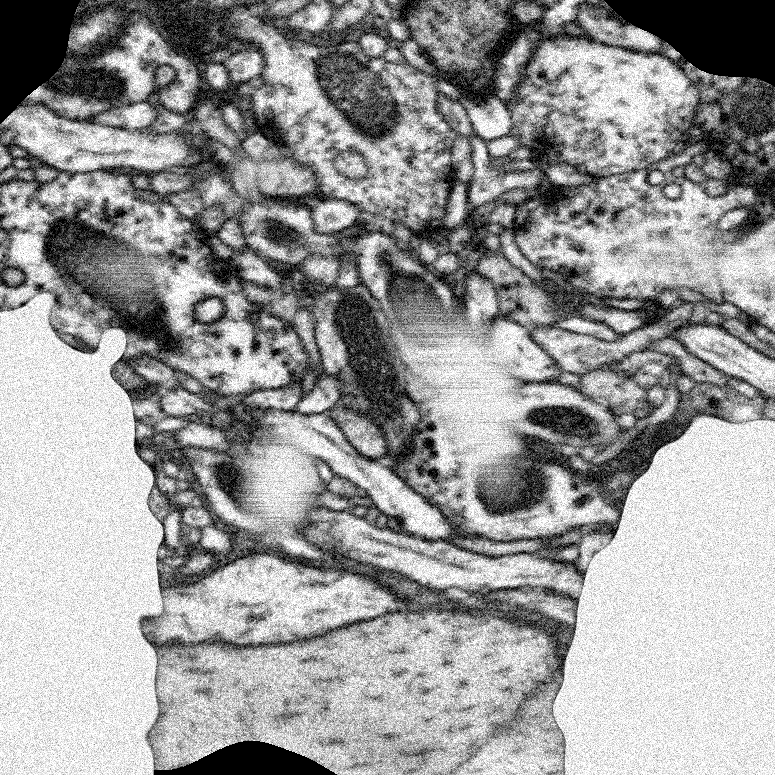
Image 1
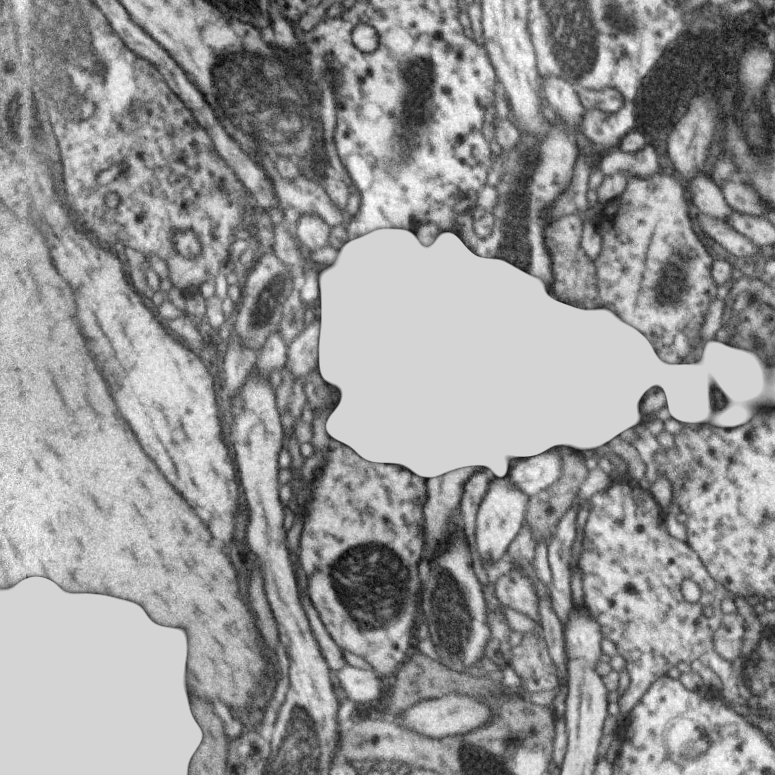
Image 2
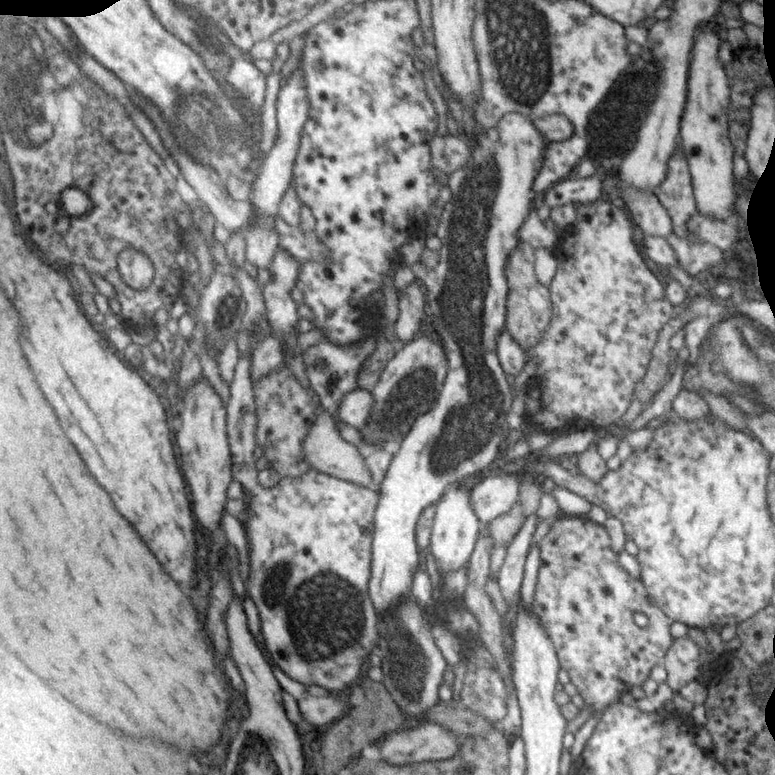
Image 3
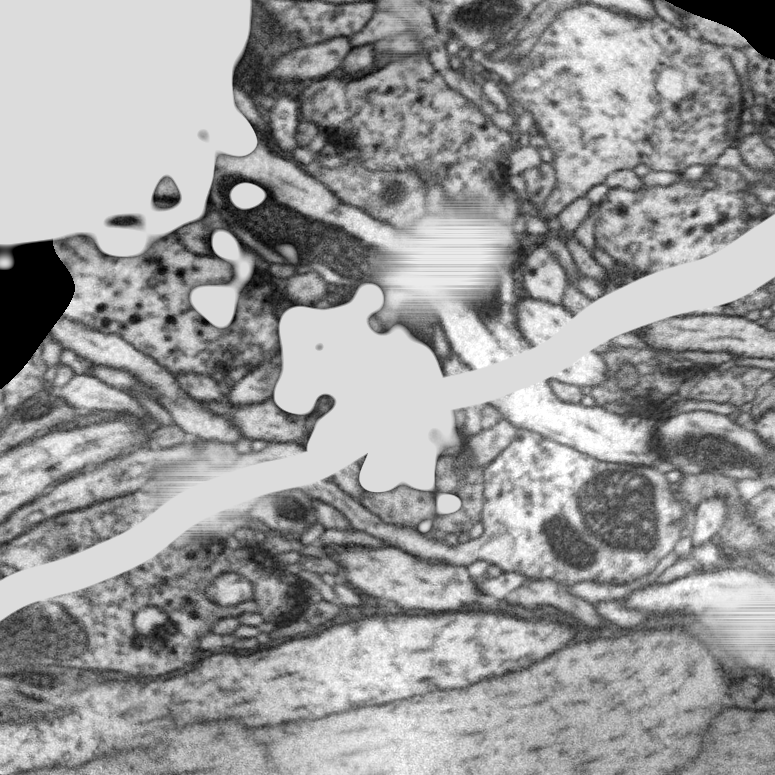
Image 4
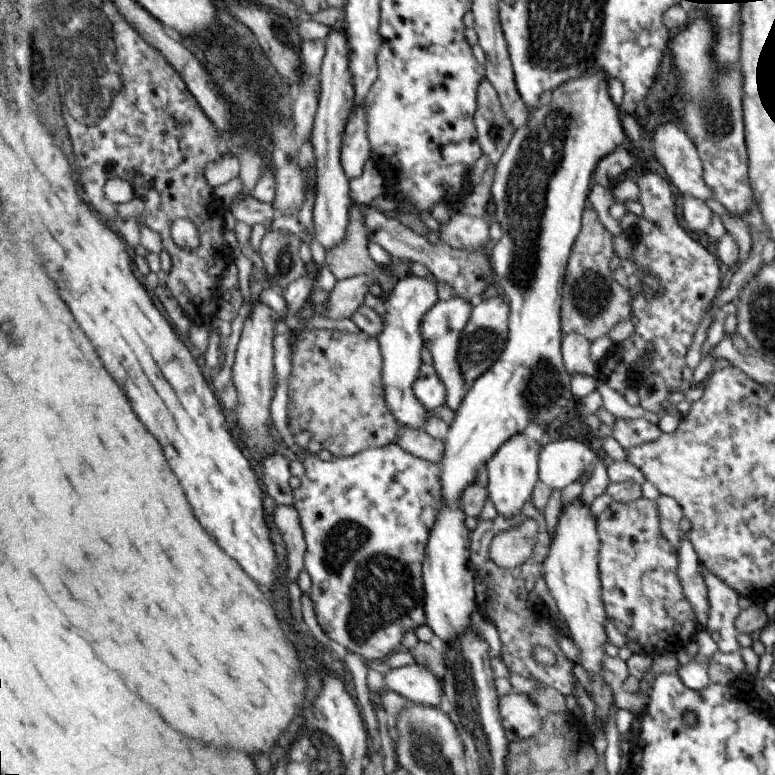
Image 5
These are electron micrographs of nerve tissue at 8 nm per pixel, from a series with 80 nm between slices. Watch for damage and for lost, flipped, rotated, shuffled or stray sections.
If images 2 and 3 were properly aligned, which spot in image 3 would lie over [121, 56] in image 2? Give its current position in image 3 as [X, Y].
[70, 84]

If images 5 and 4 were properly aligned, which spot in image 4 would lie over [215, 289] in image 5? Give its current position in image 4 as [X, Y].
[287, 578]

